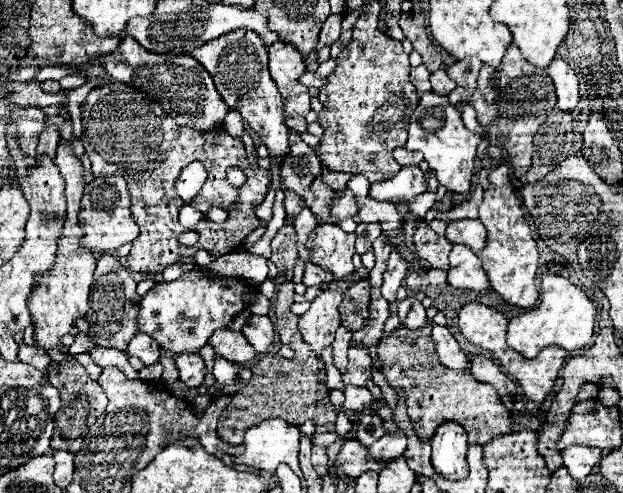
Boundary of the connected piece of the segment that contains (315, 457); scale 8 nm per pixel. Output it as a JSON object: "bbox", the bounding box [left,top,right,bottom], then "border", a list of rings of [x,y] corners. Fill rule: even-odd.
{"bbox":[312,445,330,477],"border":[[[314,445],[314,447],[312,447],[312,465],[314,465],[314,469],[316,469],[316,473],[318,473],[320,477],[324,477],[324,475],[330,471],[326,447],[320,447],[320,445]]]}

